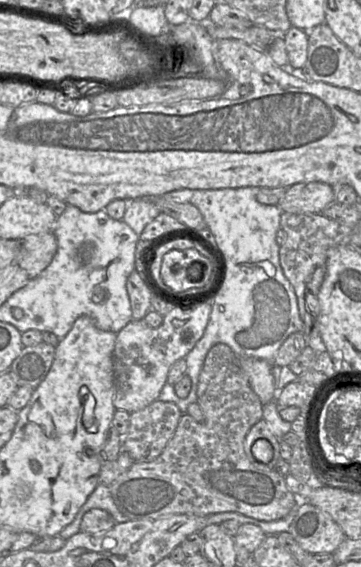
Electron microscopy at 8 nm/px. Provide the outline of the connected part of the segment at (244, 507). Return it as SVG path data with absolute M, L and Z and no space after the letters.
M217 343L208 351L198 379L197 403L204 414L204 422L199 423L187 413L182 414L172 438L168 441L167 445L158 457L150 462L134 462L127 471L121 474L112 484L108 486L118 510L128 520L158 518L160 516L174 514L210 516L221 512L237 512L260 521L275 521L285 517L294 506L299 506L300 499L288 489L285 483L285 477L281 476L275 470L258 469L250 462L244 451L244 440L246 434L254 424L263 419L263 405L249 384L248 378L240 365L240 358L228 345Z

